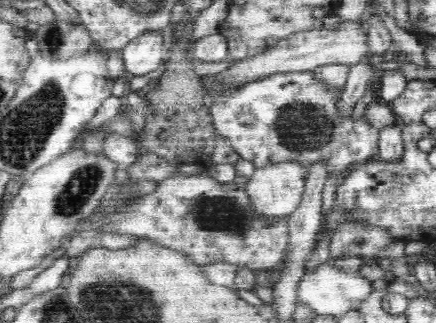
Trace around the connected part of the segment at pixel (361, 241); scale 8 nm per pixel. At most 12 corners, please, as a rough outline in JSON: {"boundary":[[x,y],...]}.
{"boundary":[[342,223],[329,258],[374,258],[396,239],[382,227]]}

